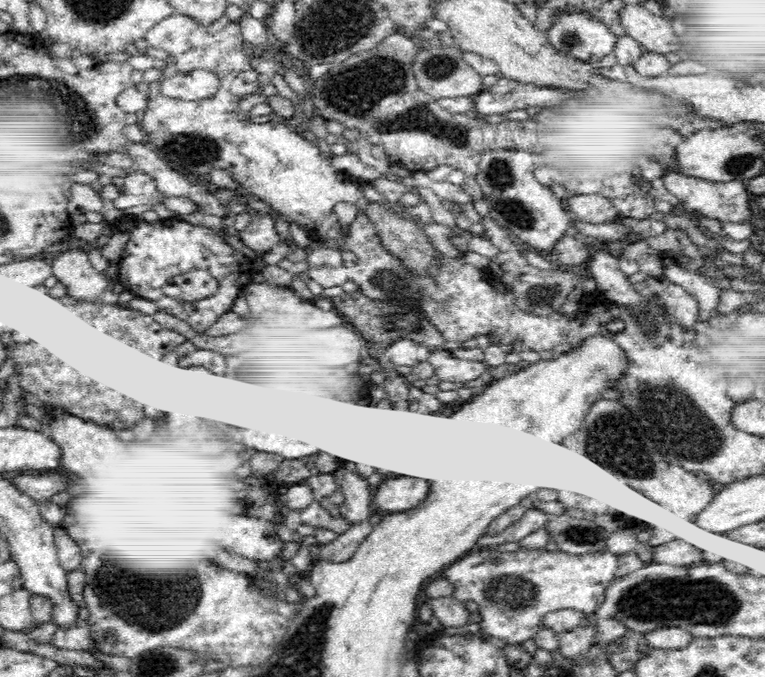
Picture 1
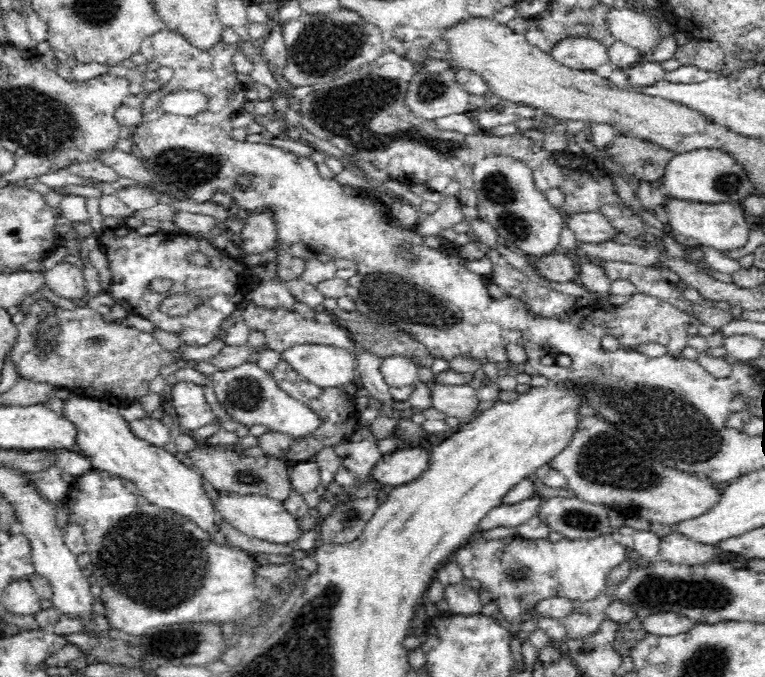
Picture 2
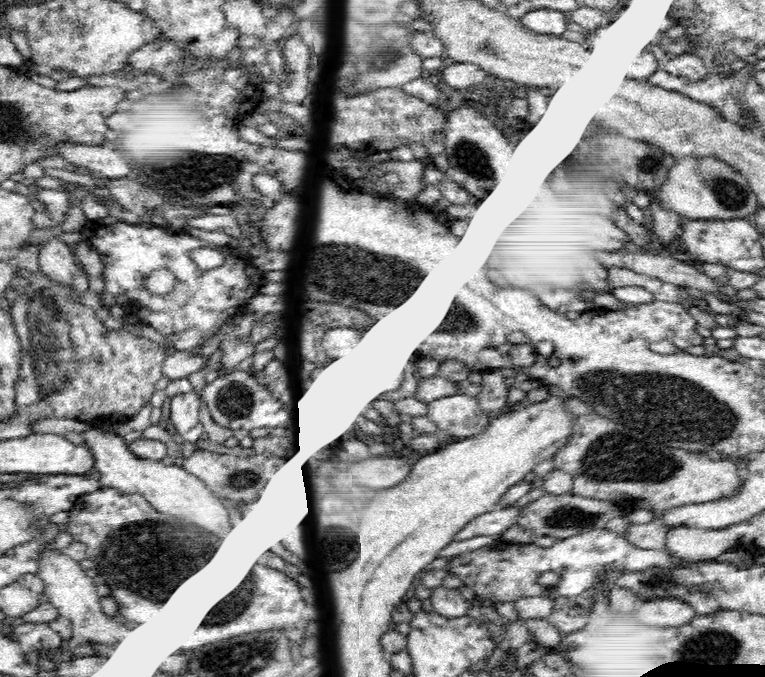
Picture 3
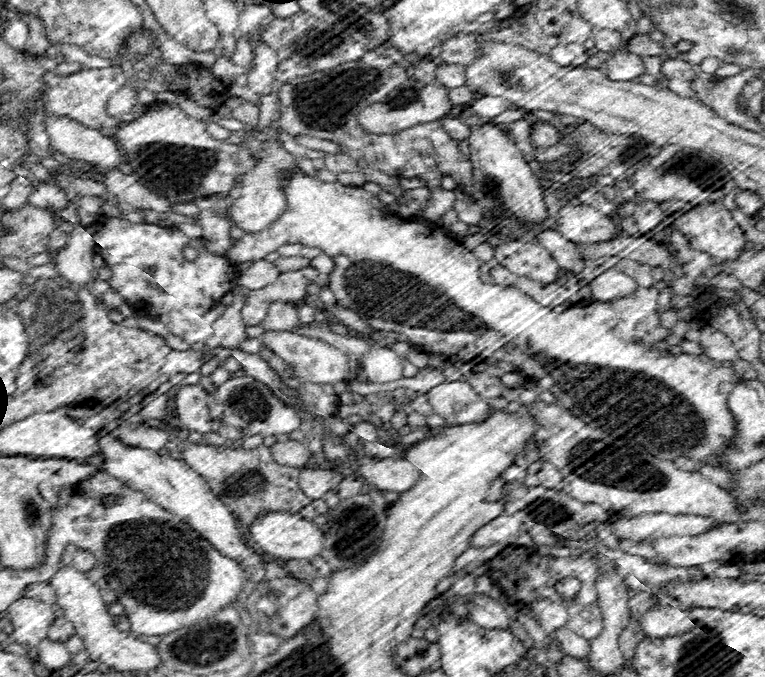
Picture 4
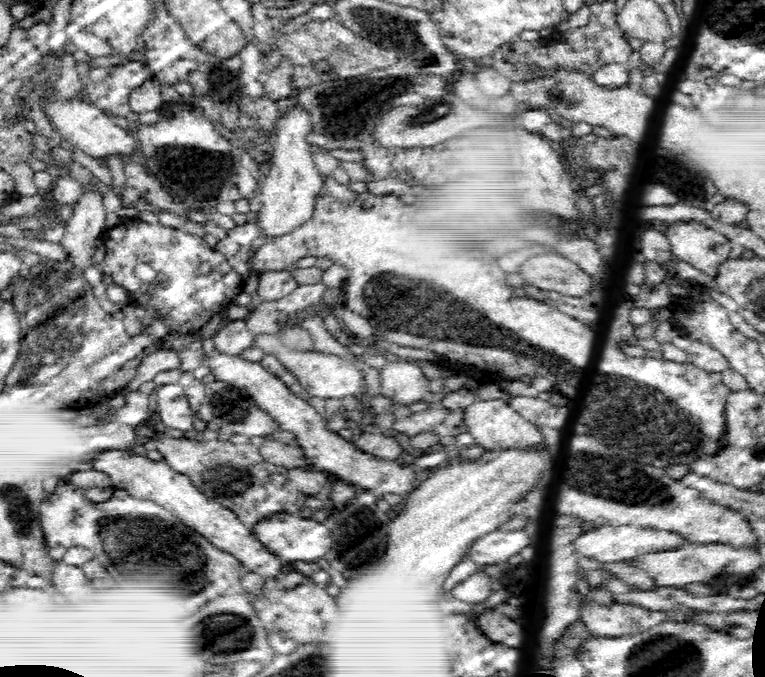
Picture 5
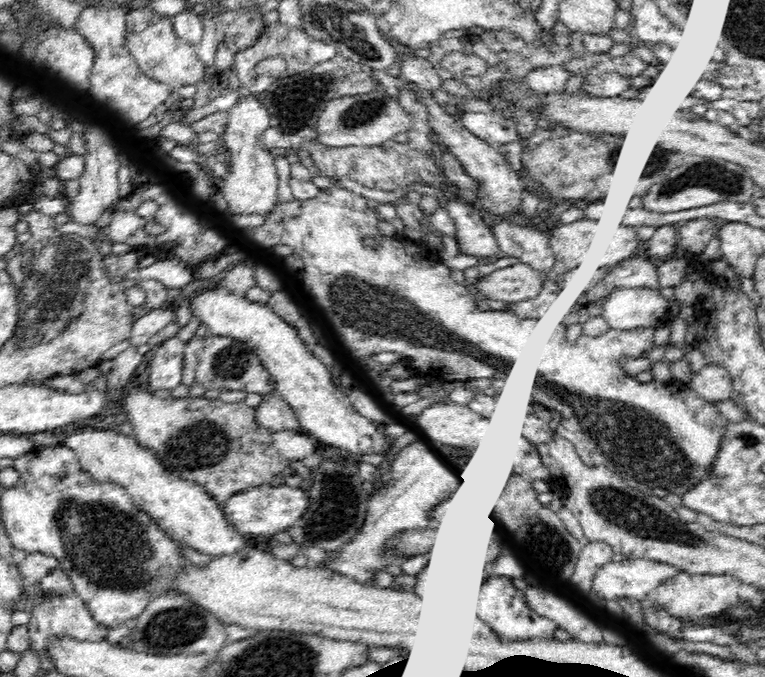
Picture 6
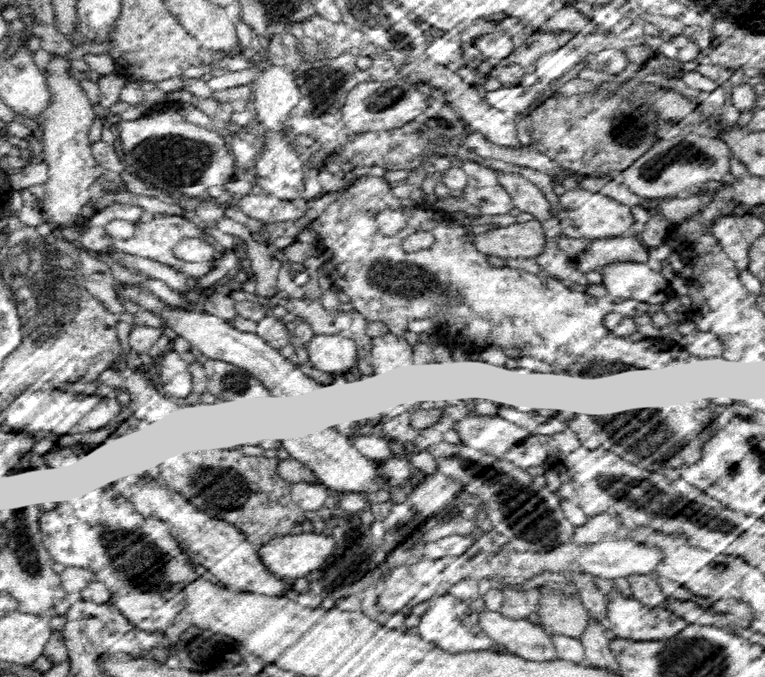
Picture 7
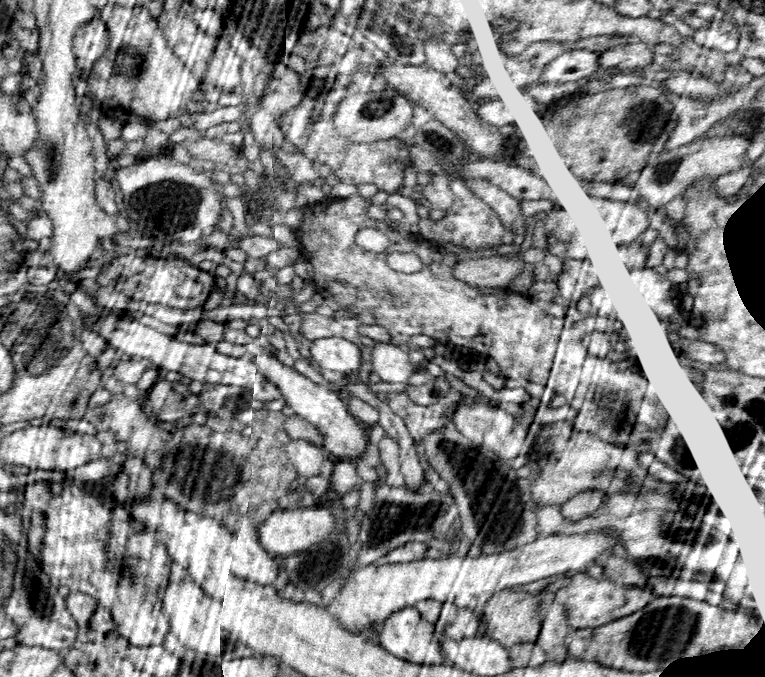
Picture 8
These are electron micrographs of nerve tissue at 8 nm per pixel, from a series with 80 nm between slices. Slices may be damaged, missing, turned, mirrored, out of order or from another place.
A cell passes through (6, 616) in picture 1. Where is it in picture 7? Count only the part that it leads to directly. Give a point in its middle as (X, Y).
(17, 639)

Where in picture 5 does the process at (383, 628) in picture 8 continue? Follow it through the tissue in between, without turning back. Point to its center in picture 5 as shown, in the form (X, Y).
(472, 655)

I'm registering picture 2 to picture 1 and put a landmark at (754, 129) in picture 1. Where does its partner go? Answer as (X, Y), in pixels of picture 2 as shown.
(750, 141)

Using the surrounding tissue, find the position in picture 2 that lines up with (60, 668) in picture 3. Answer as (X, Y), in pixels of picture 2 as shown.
(64, 676)

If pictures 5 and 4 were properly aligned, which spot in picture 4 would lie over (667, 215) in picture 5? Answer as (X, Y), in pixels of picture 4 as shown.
(689, 208)

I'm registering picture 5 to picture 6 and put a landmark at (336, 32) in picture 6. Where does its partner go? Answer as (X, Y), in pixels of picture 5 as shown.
(394, 40)

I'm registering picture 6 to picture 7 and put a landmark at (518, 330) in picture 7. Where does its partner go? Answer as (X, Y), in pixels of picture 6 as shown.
(503, 365)

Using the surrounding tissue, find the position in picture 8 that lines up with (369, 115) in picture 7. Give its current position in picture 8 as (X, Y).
(364, 124)

